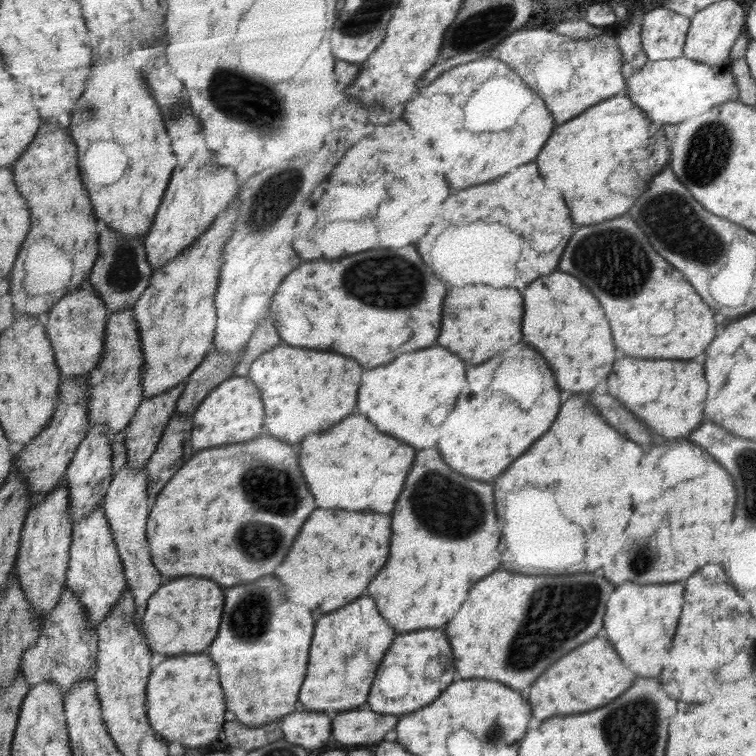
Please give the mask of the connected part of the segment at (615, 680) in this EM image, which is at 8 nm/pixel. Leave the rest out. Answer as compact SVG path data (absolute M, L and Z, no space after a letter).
M603 636L571 650L567 656L563 656L563 660L555 662L555 666L549 668L533 684L529 700L539 720L547 720L557 714L579 714L611 704L611 700L623 694L633 680L635 674L623 666L619 656L611 648L611 642Z

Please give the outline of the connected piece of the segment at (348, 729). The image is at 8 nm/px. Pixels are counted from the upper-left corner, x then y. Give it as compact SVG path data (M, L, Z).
M355 710L345 712L334 718L335 740L341 744L357 746L357 744L373 744L381 742L389 730L393 730L399 722L397 716L379 714L373 710Z

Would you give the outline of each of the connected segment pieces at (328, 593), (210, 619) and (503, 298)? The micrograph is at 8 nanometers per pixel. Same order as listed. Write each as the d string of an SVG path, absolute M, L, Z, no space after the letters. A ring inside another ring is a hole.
M317 508L303 526L287 560L277 568L277 574L281 582L289 586L287 596L295 604L311 608L315 620L319 620L317 616L351 604L369 588L371 580L389 560L391 536L391 516L387 514L355 514Z
M197 576L179 578L159 588L159 592L151 598L147 616L143 618L140 626L143 626L142 630L145 630L151 648L159 654L203 652L213 644L213 640L219 634L223 604L225 604L225 592L217 582ZM197 600L199 600L199 610L197 610ZM197 616L199 616L199 630L197 630Z
M455 286L447 294L447 304L443 308L443 336L439 336L439 342L441 346L451 348L451 352L463 356L463 360L481 364L523 340L523 316L525 306L519 290Z

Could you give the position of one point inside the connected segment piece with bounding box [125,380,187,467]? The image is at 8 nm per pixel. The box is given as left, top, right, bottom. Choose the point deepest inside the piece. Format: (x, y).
(145, 432)

